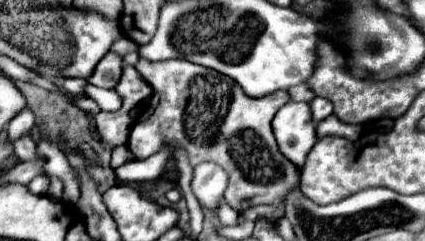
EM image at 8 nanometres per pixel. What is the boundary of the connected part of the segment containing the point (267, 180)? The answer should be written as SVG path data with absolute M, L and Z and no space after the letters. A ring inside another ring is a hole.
M139 58L135 64L137 72L151 84L153 92L159 92L159 102L155 106L147 106L141 116L135 120L131 136L129 136L129 150L137 160L145 160L147 156L167 148L169 160L163 166L161 178L175 182L179 178L179 170L175 164L175 150L183 148L187 152L189 164L195 168L201 162L215 162L221 164L221 168L229 176L229 186L225 190L225 200L229 206L237 212L245 212L251 206L267 204L275 208L275 220L281 220L285 216L285 196L295 192L299 188L299 168L287 160L281 150L277 148L277 140L271 130L271 120L275 112L286 104L289 94L285 90L273 92L263 98L249 98L229 76L223 76L215 70L209 70L205 66L197 66L189 60L173 60L173 62L151 62L145 58Z

